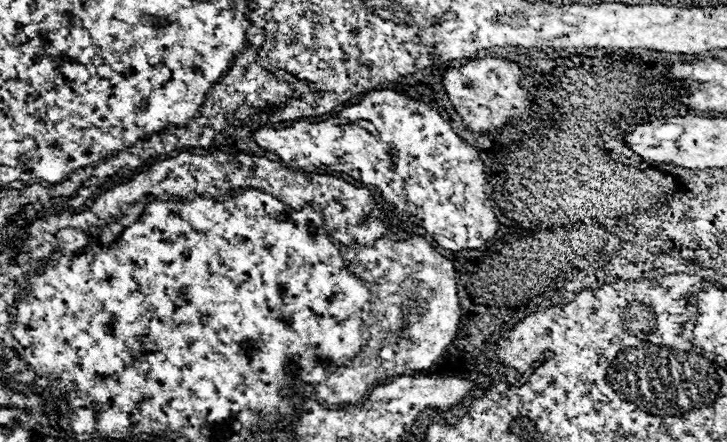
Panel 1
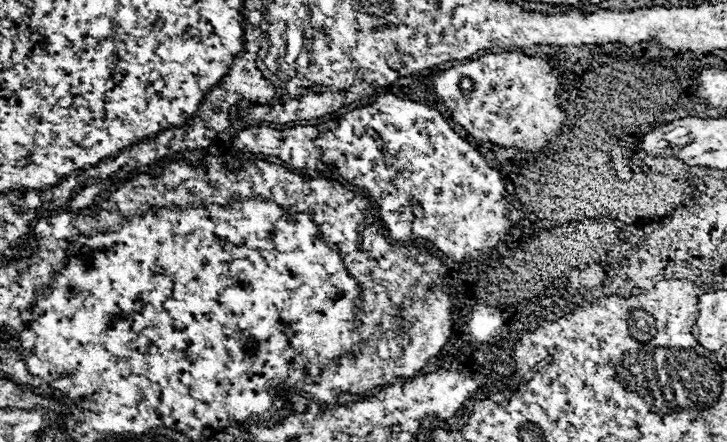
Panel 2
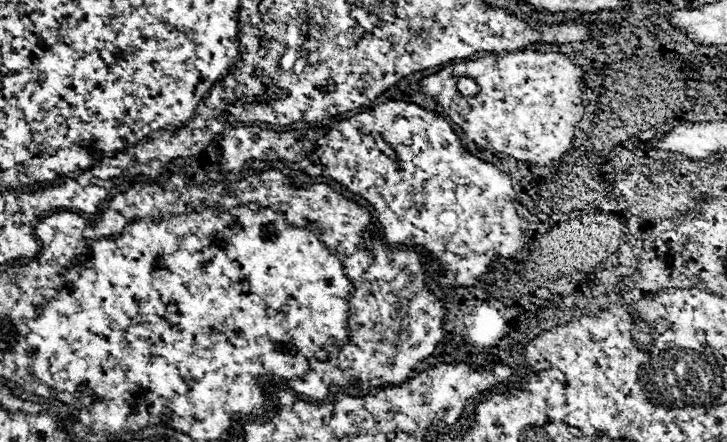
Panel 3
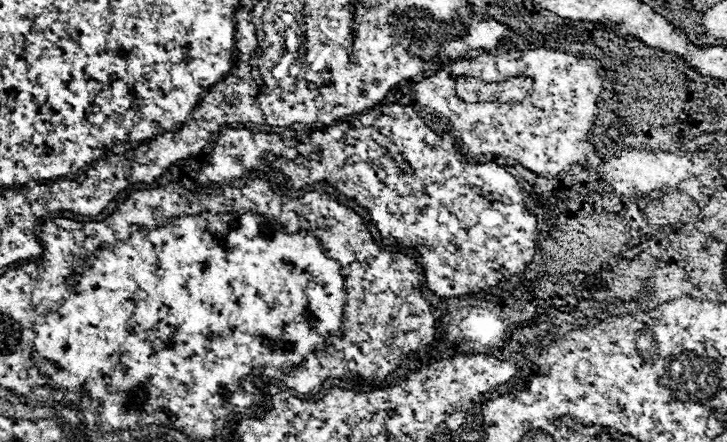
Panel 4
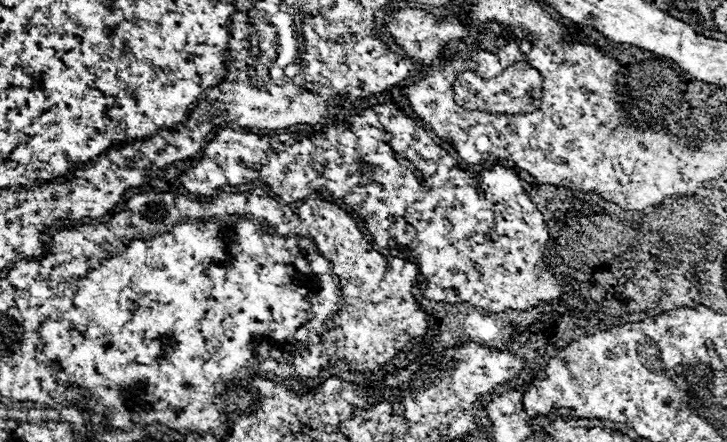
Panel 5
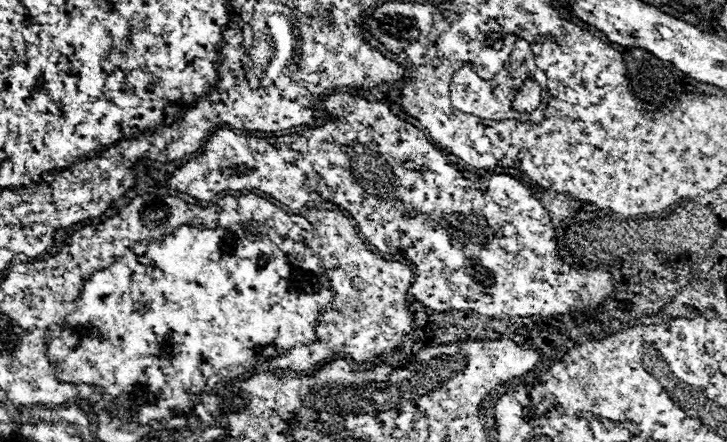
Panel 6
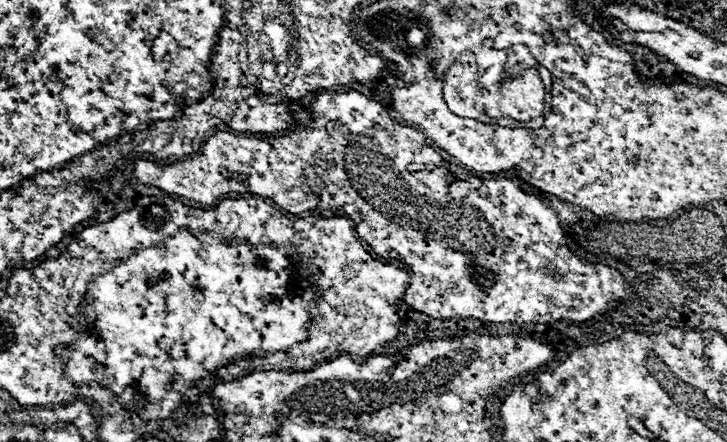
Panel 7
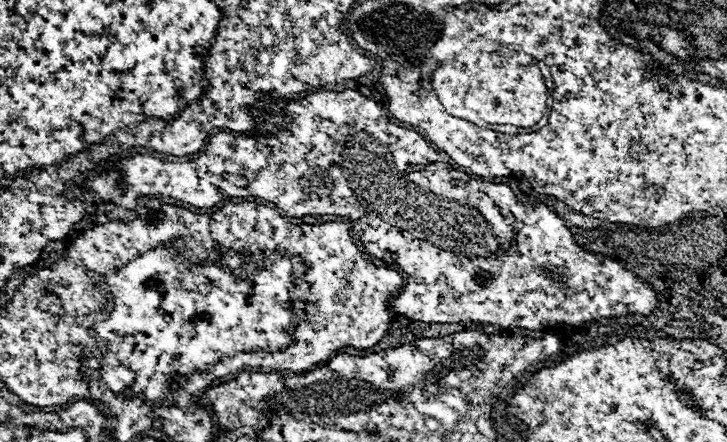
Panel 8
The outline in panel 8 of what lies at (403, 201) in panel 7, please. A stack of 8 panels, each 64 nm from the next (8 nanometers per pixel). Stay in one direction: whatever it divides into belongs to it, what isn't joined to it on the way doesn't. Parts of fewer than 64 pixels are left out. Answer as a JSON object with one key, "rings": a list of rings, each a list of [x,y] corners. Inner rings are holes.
{"rings":[[[326,90],[326,92],[316,92],[316,94],[310,94],[310,96],[306,96],[304,100],[298,100],[298,102],[292,102],[292,104],[288,104],[286,106],[286,114],[288,114],[288,128],[284,128],[282,132],[278,132],[278,134],[274,134],[274,136],[256,136],[256,134],[252,134],[252,136],[234,136],[234,133],[228,132],[220,132],[220,134],[216,134],[216,136],[212,136],[210,140],[208,140],[208,144],[206,144],[206,148],[204,148],[204,152],[202,154],[198,154],[194,160],[188,160],[188,162],[162,162],[162,160],[158,160],[158,158],[154,158],[154,156],[144,156],[144,154],[134,154],[132,158],[126,158],[126,160],[120,160],[118,164],[114,164],[114,168],[118,168],[118,172],[122,172],[124,174],[124,178],[126,180],[122,180],[122,182],[126,182],[128,184],[128,190],[120,190],[118,188],[118,180],[116,180],[116,172],[106,172],[106,174],[102,174],[102,176],[94,176],[90,182],[86,182],[86,190],[90,190],[90,192],[94,192],[94,194],[98,194],[104,202],[116,202],[116,204],[120,204],[122,208],[126,208],[126,210],[132,210],[134,206],[136,206],[136,200],[140,198],[140,194],[162,194],[162,196],[174,196],[176,200],[182,200],[182,202],[186,202],[186,204],[192,204],[192,206],[218,206],[220,202],[228,200],[228,198],[235,198],[235,197],[243,197],[246,198],[248,196],[253,196],[258,199],[264,199],[266,201],[274,202],[278,208],[282,208],[284,212],[286,212],[286,216],[290,216],[290,218],[302,218],[302,216],[306,216],[306,214],[318,214],[318,216],[322,216],[322,214],[334,214],[334,216],[342,216],[342,218],[346,218],[346,220],[350,220],[350,224],[352,224],[352,230],[354,230],[354,236],[356,236],[356,240],[360,240],[362,244],[364,244],[364,248],[366,248],[366,254],[370,254],[370,256],[374,256],[374,258],[380,258],[380,260],[394,260],[400,268],[402,268],[402,272],[404,272],[404,280],[406,280],[406,284],[402,286],[402,290],[400,290],[400,294],[398,294],[398,298],[394,298],[394,302],[392,302],[392,306],[396,308],[396,312],[398,314],[404,314],[406,318],[410,318],[410,320],[420,320],[420,322],[438,322],[438,324],[450,324],[450,322],[484,322],[484,324],[498,324],[498,326],[502,326],[502,328],[526,328],[526,330],[542,330],[544,326],[552,326],[552,324],[556,324],[556,322],[566,322],[566,324],[572,324],[572,326],[576,326],[576,324],[582,324],[582,322],[592,322],[592,320],[598,320],[598,318],[614,318],[614,316],[626,316],[626,314],[642,314],[642,316],[648,316],[654,308],[656,308],[656,304],[658,304],[658,298],[656,298],[656,294],[654,294],[654,290],[652,290],[652,286],[648,284],[648,282],[644,282],[644,280],[640,280],[640,278],[636,278],[636,276],[632,276],[628,270],[624,270],[618,262],[614,262],[614,260],[610,260],[610,258],[600,258],[600,256],[596,256],[596,254],[592,254],[592,252],[586,252],[586,250],[582,250],[576,242],[574,242],[574,238],[572,238],[572,234],[570,234],[570,230],[568,230],[568,226],[546,206],[546,204],[538,204],[538,206],[532,206],[532,204],[524,204],[522,200],[518,200],[518,196],[514,194],[514,190],[508,186],[508,184],[494,184],[494,182],[484,182],[484,180],[474,180],[470,174],[466,174],[466,172],[460,172],[460,170],[454,170],[450,164],[446,164],[444,160],[442,160],[442,156],[426,142],[426,138],[422,136],[422,134],[418,134],[418,132],[414,132],[414,130],[410,130],[410,128],[402,128],[402,126],[396,126],[396,124],[392,124],[390,120],[388,120],[388,116],[386,116],[386,112],[384,112],[384,108],[378,104],[378,102],[374,102],[374,100],[370,100],[370,98],[366,98],[364,94],[360,94],[360,92],[356,92],[356,90],[342,90],[342,92],[332,92],[332,90]]]}

